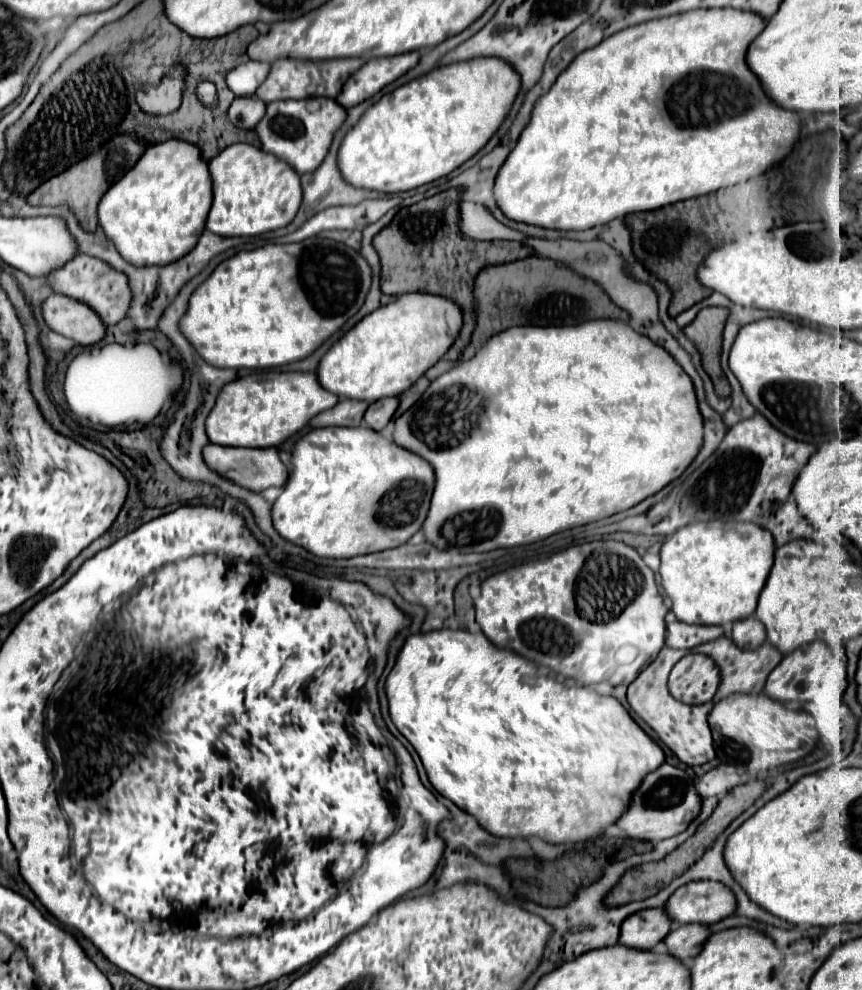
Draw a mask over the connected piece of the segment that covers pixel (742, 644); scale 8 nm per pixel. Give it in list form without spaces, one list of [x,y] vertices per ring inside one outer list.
[[[749,616],[733,624],[731,638],[739,648],[759,648],[765,642],[765,628],[755,616]]]

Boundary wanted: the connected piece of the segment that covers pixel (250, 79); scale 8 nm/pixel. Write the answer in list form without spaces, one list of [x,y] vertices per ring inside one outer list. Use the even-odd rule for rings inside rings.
[[[249,60],[247,64],[241,64],[237,68],[233,68],[231,72],[227,72],[227,88],[235,94],[235,96],[247,96],[247,94],[255,94],[255,90],[259,88],[259,84],[263,84],[263,80],[269,74],[269,64],[265,62],[253,62]]]

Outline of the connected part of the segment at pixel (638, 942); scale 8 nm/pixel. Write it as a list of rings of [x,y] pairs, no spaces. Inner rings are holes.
[[[651,908],[631,914],[621,924],[619,944],[637,950],[651,950],[659,944],[671,930],[671,920],[665,916],[663,908]]]

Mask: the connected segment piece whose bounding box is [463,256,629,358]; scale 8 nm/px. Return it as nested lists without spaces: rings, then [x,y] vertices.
[[[535,256],[483,268],[483,272],[475,278],[473,292],[477,302],[477,320],[473,338],[463,350],[463,358],[471,358],[491,336],[513,326],[567,326],[595,318],[613,318],[621,322],[629,320],[629,314],[615,308],[615,304],[595,282],[583,280],[581,276]]]

